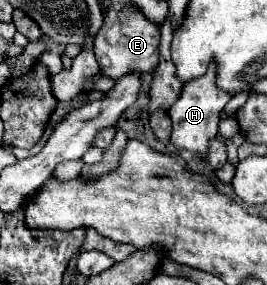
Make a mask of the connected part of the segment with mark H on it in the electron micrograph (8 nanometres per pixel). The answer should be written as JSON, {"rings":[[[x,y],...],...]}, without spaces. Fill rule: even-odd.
{"rings":[[[212,65],[212,69],[208,69],[202,77],[184,83],[178,101],[168,111],[170,117],[172,117],[172,137],[170,137],[170,141],[180,149],[188,149],[188,151],[192,151],[200,157],[206,157],[208,143],[218,133],[220,113],[224,111],[224,105],[230,101],[230,97],[232,95],[224,93],[224,89],[216,89],[216,65]]]}

